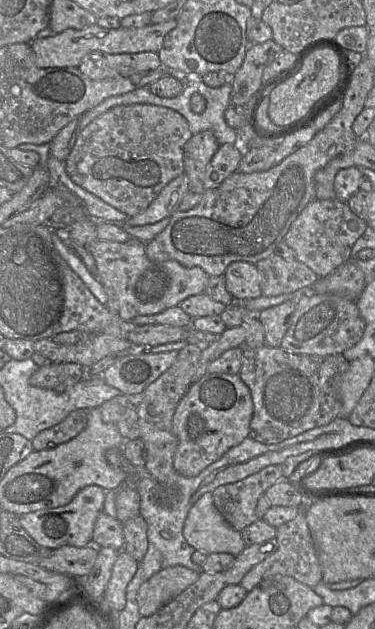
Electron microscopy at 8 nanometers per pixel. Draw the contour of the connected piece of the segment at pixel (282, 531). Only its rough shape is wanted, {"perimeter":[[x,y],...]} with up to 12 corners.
{"perimeter":[[304,509],[277,527],[277,550],[251,568],[249,592],[272,575],[311,588],[322,569]]}

